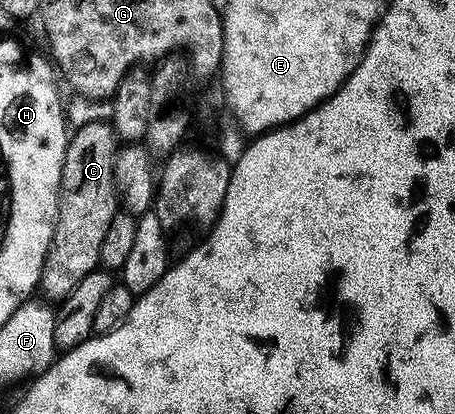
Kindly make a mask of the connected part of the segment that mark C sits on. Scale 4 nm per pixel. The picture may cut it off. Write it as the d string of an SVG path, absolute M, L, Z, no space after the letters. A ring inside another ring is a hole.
M101 121L86 125L68 136L68 148L62 169L62 185L60 186L60 208L56 218L56 228L48 256L42 269L39 290L44 291L43 298L48 301L63 301L100 267L102 257L102 241L114 223L114 217L121 210L122 203L118 198L118 157L120 146L124 140L116 135L111 124Z

